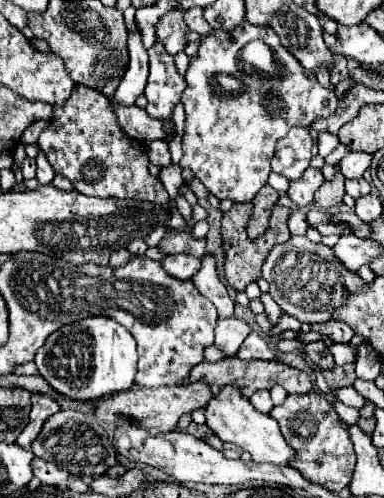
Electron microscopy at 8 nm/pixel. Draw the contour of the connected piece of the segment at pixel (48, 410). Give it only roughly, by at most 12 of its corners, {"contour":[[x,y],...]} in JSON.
{"contour":[[31,395],[29,423],[17,437],[17,445],[29,447],[47,417],[59,411],[59,401]]}

